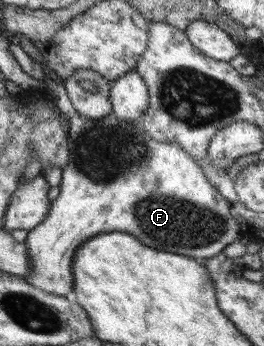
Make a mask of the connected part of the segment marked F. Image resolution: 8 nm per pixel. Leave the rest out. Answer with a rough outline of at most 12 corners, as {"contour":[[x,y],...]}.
{"contour":[[114,113],[69,120],[28,285],[74,300],[73,256],[126,232],[198,260],[243,234],[190,153]]}

